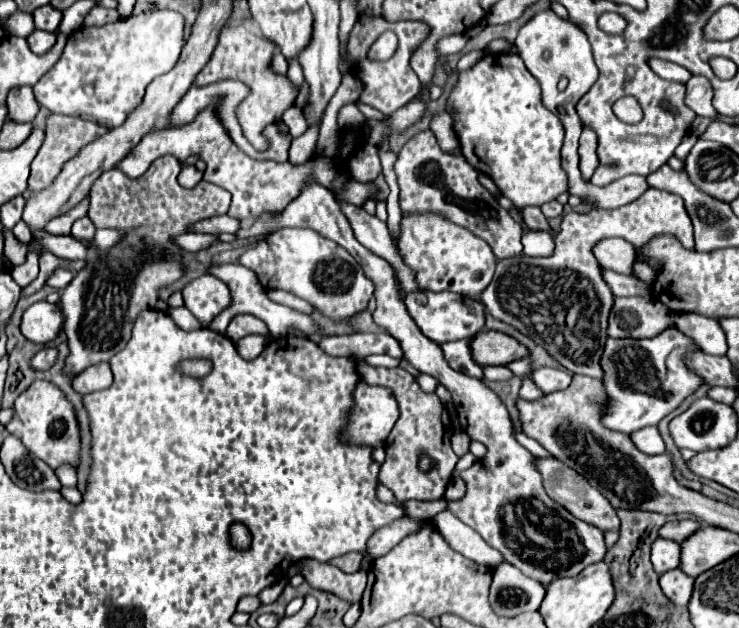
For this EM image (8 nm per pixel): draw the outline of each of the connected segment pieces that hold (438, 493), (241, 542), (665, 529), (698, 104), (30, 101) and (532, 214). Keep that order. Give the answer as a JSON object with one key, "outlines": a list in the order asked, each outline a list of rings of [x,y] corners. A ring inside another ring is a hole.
{"outlines":[[[[360,366],[358,374],[366,384],[390,388],[398,402],[398,410],[400,410],[400,418],[396,420],[388,440],[384,442],[386,460],[380,466],[378,480],[384,486],[388,486],[394,492],[396,500],[400,500],[400,502],[410,500],[410,498],[414,498],[414,500],[442,498],[446,492],[446,486],[452,478],[458,456],[452,452],[452,446],[450,446],[450,438],[452,438],[454,430],[452,430],[450,416],[448,416],[446,408],[442,406],[440,398],[436,394],[422,392],[418,382],[414,380],[414,376],[402,368]],[[442,416],[444,416],[444,422],[442,422]],[[420,456],[428,456],[434,462],[434,466],[430,470],[422,470],[418,466]]],[[[234,522],[230,526],[230,544],[238,550],[246,550],[252,544],[252,534],[248,532],[248,528],[244,528],[244,524]]],[[[674,520],[674,522],[666,522],[660,528],[660,536],[670,538],[674,542],[682,542],[696,530],[698,530],[698,522],[694,522],[694,520]]],[[[692,76],[688,82],[686,82],[686,104],[698,114],[698,116],[716,116],[716,108],[712,106],[712,98],[714,98],[714,88],[710,84],[708,78],[704,76]]],[[[14,88],[8,94],[8,120],[12,122],[32,122],[38,112],[38,102],[32,88]]],[[[528,206],[528,208],[522,210],[522,214],[524,214],[524,222],[526,222],[530,228],[534,228],[534,230],[544,230],[544,232],[552,232],[548,220],[544,218],[544,214],[540,212],[538,206]]]]}

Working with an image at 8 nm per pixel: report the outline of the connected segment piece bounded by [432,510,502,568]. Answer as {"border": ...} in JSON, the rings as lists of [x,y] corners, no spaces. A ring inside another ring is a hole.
{"border":[[[448,510],[440,512],[432,518],[432,522],[436,524],[436,528],[440,528],[442,536],[448,540],[448,544],[456,552],[462,552],[464,556],[468,556],[480,564],[488,564],[492,568],[502,564],[500,552],[490,548],[478,532],[470,526],[466,526],[464,522],[460,522],[456,516],[452,516],[452,512],[448,512]]]}

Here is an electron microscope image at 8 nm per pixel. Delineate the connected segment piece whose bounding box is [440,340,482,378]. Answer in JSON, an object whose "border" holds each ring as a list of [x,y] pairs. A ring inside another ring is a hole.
{"border":[[[454,340],[454,342],[446,342],[440,346],[444,352],[446,362],[450,364],[450,368],[460,370],[468,376],[474,378],[482,378],[482,366],[478,366],[472,356],[470,356],[470,344],[468,340]]]}

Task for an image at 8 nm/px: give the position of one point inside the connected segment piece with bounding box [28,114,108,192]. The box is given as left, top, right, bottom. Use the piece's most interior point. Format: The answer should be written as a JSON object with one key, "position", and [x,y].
{"position":[65,135]}

